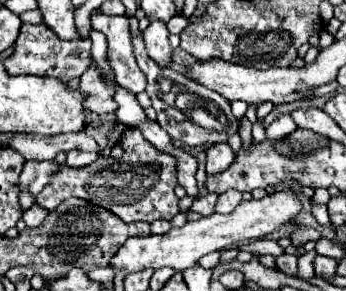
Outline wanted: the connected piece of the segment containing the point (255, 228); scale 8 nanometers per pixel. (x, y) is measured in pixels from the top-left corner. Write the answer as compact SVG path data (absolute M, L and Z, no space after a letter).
M277 191L275 195L265 195L259 201L255 201L255 199L241 201L239 207L229 215L213 213L209 217L189 221L181 229L171 229L165 235L129 237L127 243L111 259L109 267L115 273L123 271L125 275L137 273L143 269L161 269L161 267L185 271L185 269L197 265L197 261L211 251L231 249L235 245L239 245L239 241L247 241L247 239L253 241L253 239L261 239L261 237L273 233L275 229L279 229L279 225L293 221L293 217L299 213L299 209L301 209L301 203L299 203L297 195L291 191Z

